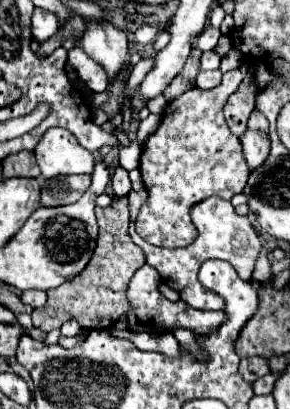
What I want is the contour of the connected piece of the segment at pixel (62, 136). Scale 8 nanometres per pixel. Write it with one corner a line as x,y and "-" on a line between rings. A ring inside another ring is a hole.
50,128
34,148
42,178
64,174
90,174
94,170
92,154
82,148
66,128

